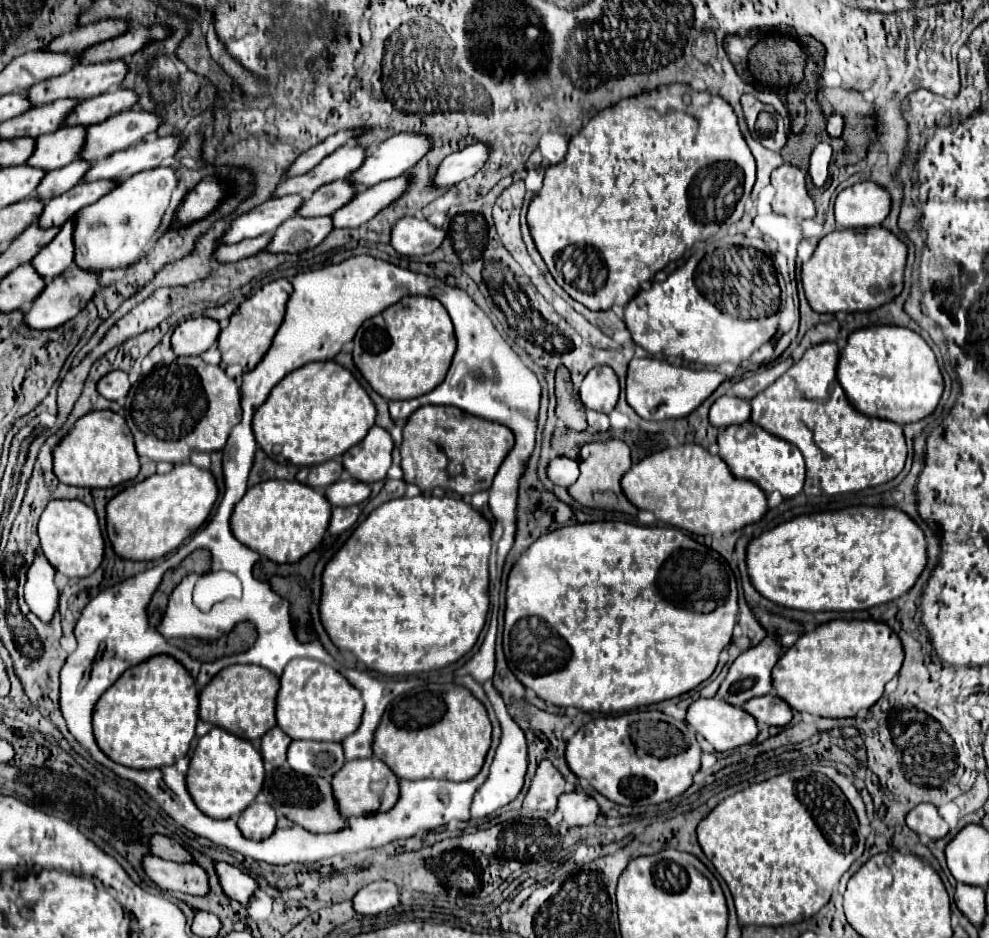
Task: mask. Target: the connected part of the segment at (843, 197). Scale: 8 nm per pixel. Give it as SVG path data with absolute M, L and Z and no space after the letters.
M857 182L839 192L835 220L841 228L879 226L891 212L891 194L875 182Z

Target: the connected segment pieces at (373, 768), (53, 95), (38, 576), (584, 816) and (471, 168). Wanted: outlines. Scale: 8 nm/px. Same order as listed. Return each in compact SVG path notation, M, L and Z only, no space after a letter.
M377 758L351 760L333 778L333 792L343 818L389 812L389 808L393 808L399 800L399 778L391 772L391 768L385 762Z
M125 60L77 64L77 68L69 70L67 74L35 84L29 90L29 100L33 102L33 106L41 106L59 98L77 98L79 94L93 98L121 86L127 72L129 64Z
M39 554L33 566L27 572L25 584L25 600L33 614L37 614L43 622L49 622L59 606L59 590L53 582L55 568Z
M585 792L563 794L559 798L559 806L557 808L563 812L563 820L569 826L589 826L601 814L597 800L587 796Z
M475 142L471 146L467 146L465 150L461 152L455 152L455 154L449 154L443 162L441 162L441 168L437 170L437 176L435 176L435 184L437 186L455 186L459 184L461 180L465 178L471 178L475 176L483 166L485 166L485 160L489 158L489 152L491 152L491 146L485 144L485 142Z

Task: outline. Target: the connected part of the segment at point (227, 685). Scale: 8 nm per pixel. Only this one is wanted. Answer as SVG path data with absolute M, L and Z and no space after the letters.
M227 666L199 696L199 718L211 722L239 738L259 742L265 732L277 726L275 700L279 678L263 666Z

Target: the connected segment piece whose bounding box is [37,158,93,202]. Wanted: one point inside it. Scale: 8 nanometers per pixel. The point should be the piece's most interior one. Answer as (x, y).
(55, 183)

